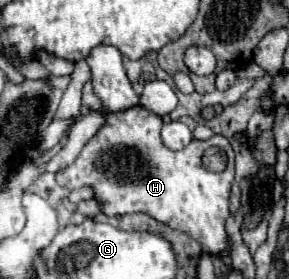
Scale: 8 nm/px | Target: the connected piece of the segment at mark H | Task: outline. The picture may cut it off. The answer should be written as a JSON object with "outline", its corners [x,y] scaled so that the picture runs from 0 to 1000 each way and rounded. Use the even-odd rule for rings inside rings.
{"outline":[[[484,376],[408,405],[353,405],[367,412],[367,448],[291,520],[242,599],[194,620],[194,649],[235,677],[318,663],[332,720],[374,778],[491,756],[595,821],[651,835],[727,914],[782,892],[775,792],[796,771],[796,663],[813,634],[813,545],[796,505],[740,484],[720,505],[664,498],[644,534],[595,541],[554,498],[561,427],[540,405]],[[734,520],[775,520],[789,556],[789,606],[768,620],[727,620],[699,599],[699,548]]]}

